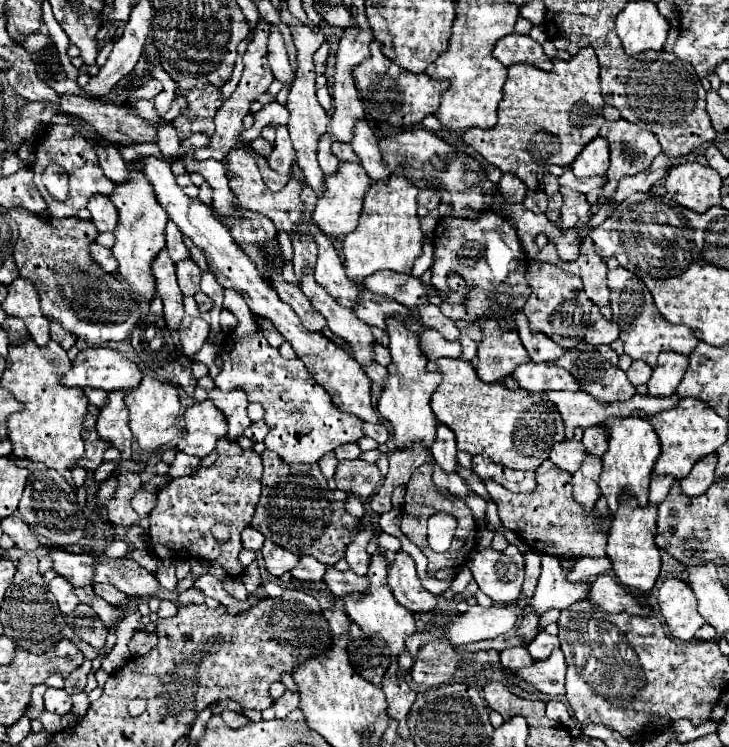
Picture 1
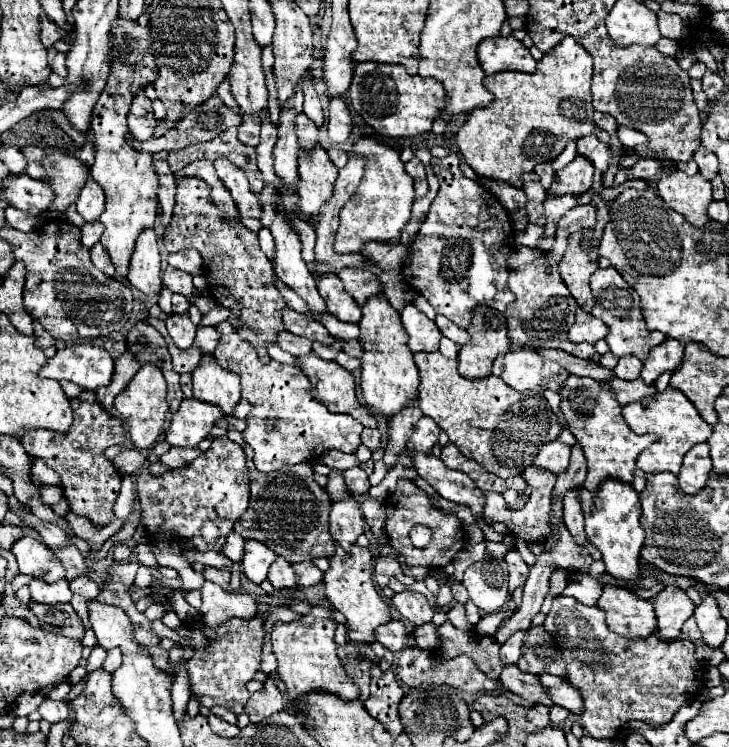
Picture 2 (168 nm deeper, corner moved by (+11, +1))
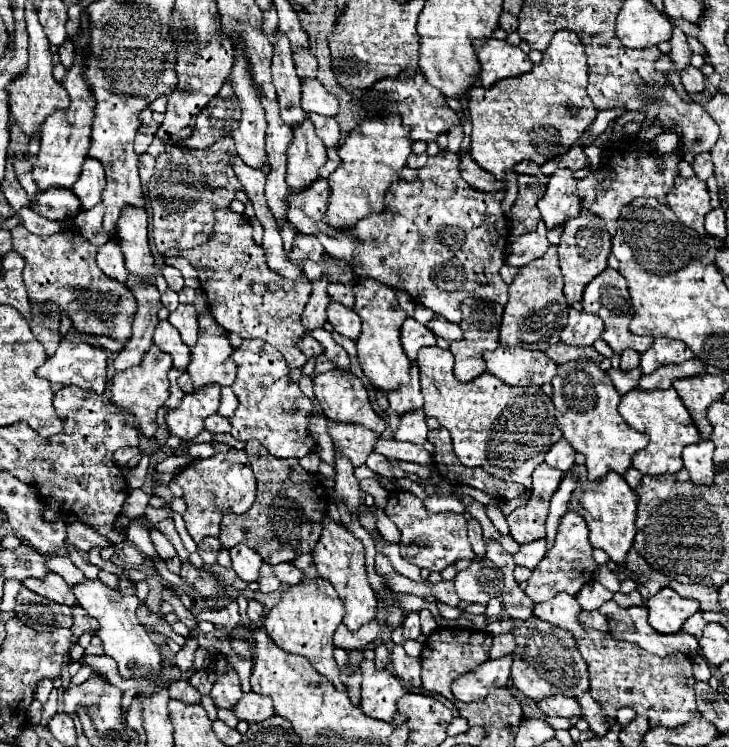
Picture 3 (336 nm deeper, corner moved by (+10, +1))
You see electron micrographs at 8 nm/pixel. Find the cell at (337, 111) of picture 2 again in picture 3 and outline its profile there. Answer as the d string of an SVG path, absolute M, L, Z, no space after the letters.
M316 78L302 80L302 110L306 114L320 114L320 116L334 116L338 112L336 96L328 94Z

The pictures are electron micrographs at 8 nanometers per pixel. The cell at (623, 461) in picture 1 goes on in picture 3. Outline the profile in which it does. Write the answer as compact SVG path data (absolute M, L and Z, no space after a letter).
M572 360L558 366L552 388L558 428L562 430L562 436L574 446L574 450L586 456L588 480L600 480L608 472L624 474L632 464L632 456L640 448L646 448L648 436L632 430L620 416L620 394L616 392L608 374L592 360Z

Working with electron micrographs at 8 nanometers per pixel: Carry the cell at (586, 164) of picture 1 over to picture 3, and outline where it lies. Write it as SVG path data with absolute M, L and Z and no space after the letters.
M556 170L550 176L550 182L546 186L546 194L538 200L538 210L542 214L542 220L548 230L564 224L570 218L576 218L580 214L580 200L574 194L576 188L576 178L572 172Z

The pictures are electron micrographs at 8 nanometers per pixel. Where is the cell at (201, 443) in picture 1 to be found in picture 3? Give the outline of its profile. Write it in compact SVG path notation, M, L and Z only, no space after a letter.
M206 384L200 390L186 394L176 410L168 410L166 424L172 434L182 440L192 440L204 430L204 420L218 410L220 386Z

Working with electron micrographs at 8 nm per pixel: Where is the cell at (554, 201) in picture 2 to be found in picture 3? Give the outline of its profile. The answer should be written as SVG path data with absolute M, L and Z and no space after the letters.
M540 222L536 232L524 234L518 238L512 238L506 246L506 258L504 262L514 268L522 268L528 262L540 258L548 250L548 240L546 240L546 226Z

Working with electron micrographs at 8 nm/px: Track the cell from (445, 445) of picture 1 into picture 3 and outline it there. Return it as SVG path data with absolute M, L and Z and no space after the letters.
M412 410L400 416L400 426L394 434L394 440L424 444L428 436L428 426L424 420L424 410Z

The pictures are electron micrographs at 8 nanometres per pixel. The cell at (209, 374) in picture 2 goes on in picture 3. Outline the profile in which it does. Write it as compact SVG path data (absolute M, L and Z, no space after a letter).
M210 310L200 314L198 322L198 344L190 348L192 358L186 372L190 374L196 390L206 384L230 386L236 376L236 364L230 360L234 348L230 346L228 332L216 324Z

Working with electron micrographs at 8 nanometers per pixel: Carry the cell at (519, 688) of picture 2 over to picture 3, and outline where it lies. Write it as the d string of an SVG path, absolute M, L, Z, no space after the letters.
M550 696L550 700L542 700L542 704L538 704L540 710L546 716L564 716L564 718L582 718L582 710L580 704L576 700L564 698L564 696Z

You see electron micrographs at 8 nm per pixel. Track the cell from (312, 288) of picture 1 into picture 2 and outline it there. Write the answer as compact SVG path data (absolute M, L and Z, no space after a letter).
M275 200L275 206L277 206L277 218L269 228L271 234L275 236L275 250L277 250L275 274L307 302L313 316L321 318L329 314L325 308L325 300L319 296L313 274L309 272L305 260L301 258L301 242L297 240L297 232L285 228L285 218L279 200Z

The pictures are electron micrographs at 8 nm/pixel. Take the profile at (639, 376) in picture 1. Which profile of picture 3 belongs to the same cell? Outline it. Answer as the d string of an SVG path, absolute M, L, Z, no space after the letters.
M626 348L622 354L620 354L620 370L632 370L632 368L638 368L638 362L640 362L640 354L632 348Z

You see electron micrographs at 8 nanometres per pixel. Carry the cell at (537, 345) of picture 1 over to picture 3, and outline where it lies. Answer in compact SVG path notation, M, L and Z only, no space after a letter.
M636 368L636 370L630 370L630 372L624 372L624 370L608 370L608 376L612 378L612 384L616 386L618 394L624 396L626 392L630 392L632 388L638 386L638 380L642 376L642 370Z

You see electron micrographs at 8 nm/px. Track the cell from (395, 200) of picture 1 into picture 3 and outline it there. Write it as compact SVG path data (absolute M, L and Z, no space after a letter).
M368 116L364 118L344 140L344 144L338 148L338 156L342 164L328 176L328 206L324 220L336 230L352 228L360 218L366 218L372 212L380 212L384 208L384 194L388 186L398 180L398 172L406 166L406 158L412 152L412 140L410 140L410 130L402 124L400 116Z

